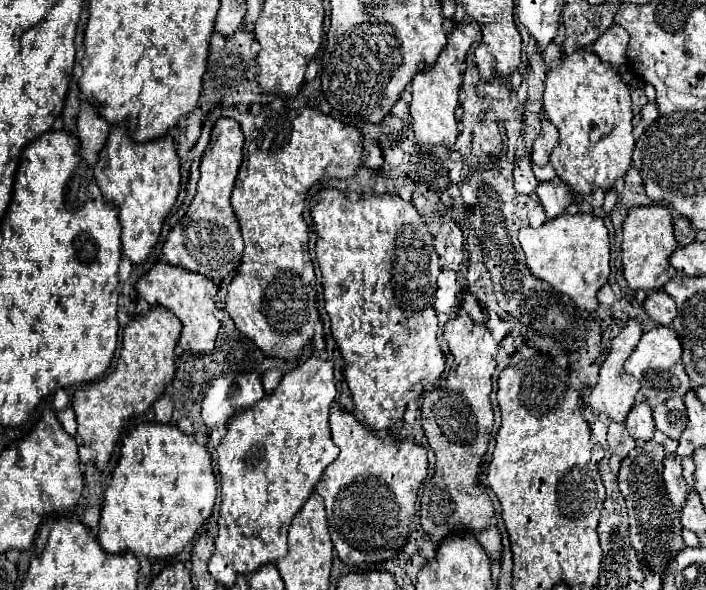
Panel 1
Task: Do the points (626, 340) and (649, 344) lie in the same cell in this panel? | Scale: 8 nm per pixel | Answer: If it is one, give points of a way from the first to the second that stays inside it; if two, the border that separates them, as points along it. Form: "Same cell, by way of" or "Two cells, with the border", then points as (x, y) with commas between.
Two cells, with the border (624, 368), (626, 360), (628, 360), (636, 346), (638, 346), (643, 333)

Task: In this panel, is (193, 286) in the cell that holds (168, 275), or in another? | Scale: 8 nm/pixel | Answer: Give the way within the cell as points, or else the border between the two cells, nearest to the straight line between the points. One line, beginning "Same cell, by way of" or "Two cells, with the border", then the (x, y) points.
Same cell, by way of (183, 282), (190, 292), (194, 287)

